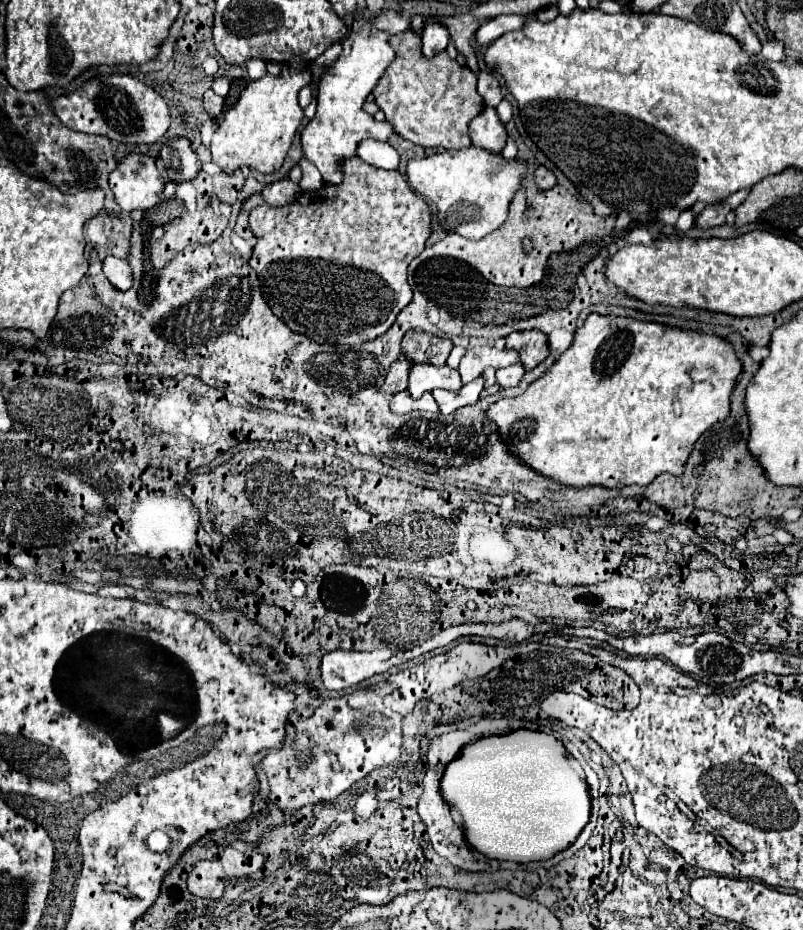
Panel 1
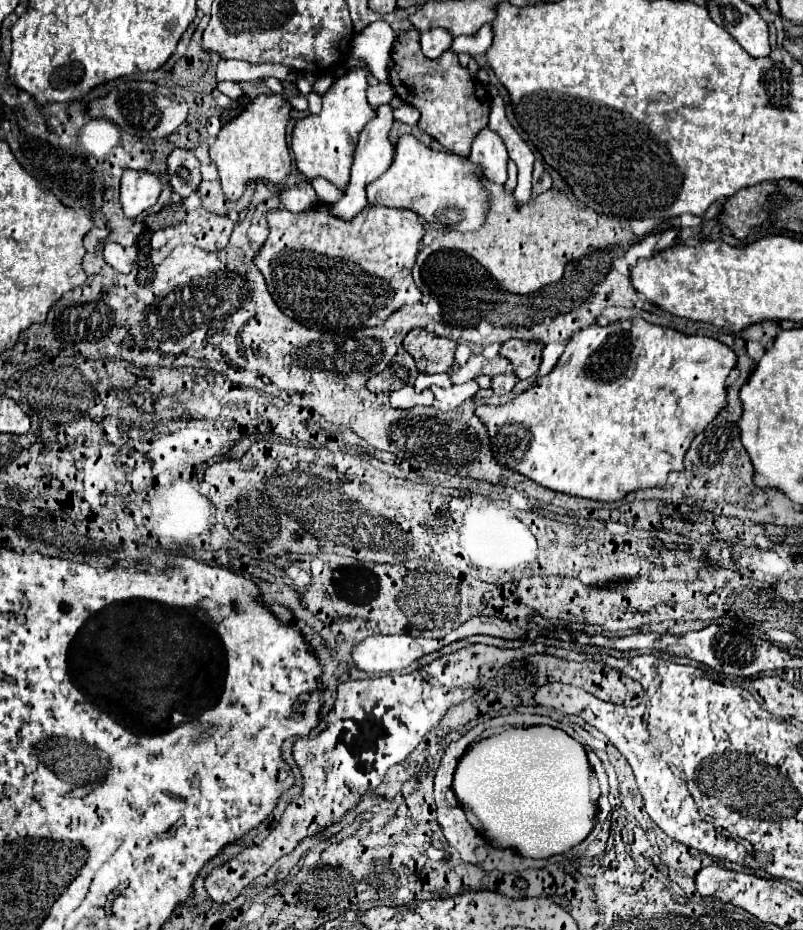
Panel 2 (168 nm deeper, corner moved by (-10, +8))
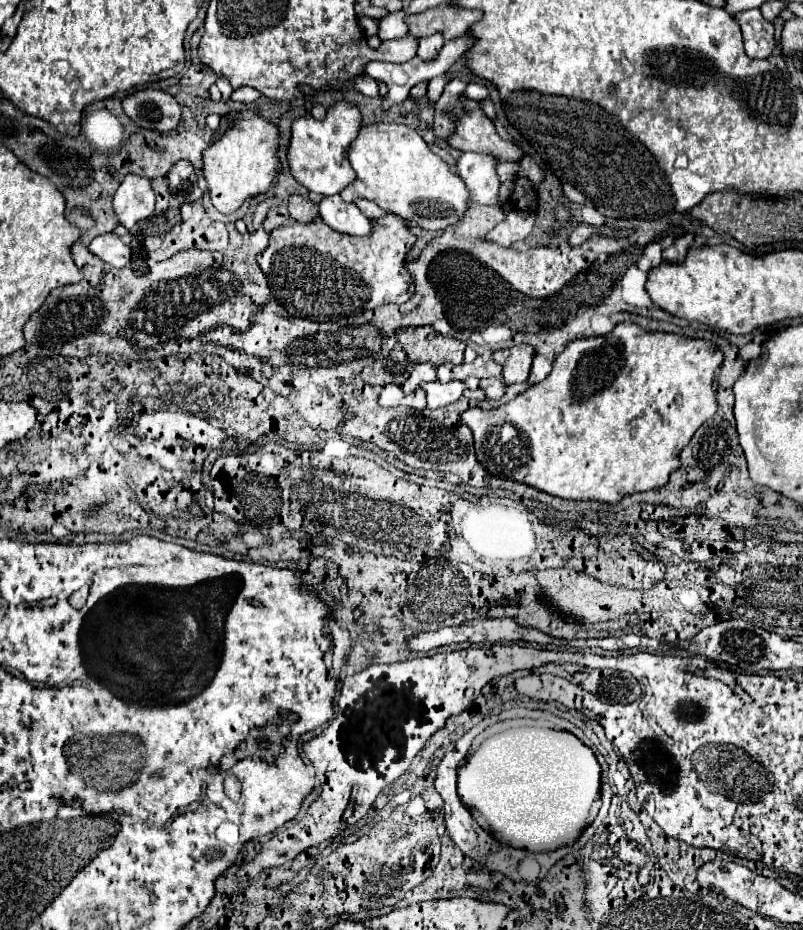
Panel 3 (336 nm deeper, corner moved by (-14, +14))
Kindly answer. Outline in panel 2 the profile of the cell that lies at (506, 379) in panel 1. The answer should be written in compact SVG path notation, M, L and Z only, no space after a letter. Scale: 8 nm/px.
M508 370L508 372L504 372L504 374L500 374L500 376L494 376L494 380L492 380L492 388L494 388L494 394L506 394L506 392L510 392L512 388L514 388L514 384L516 384L518 380L516 380L516 376L512 376L512 370Z

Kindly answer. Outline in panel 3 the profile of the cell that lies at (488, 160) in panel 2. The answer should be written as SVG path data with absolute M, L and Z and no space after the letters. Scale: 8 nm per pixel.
M464 152L456 162L456 174L464 180L468 188L468 204L494 206L502 204L498 194L498 176L496 176L496 160L476 152Z

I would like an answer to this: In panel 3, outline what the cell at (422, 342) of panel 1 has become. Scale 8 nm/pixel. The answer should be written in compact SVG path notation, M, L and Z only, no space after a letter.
M432 326L400 328L396 330L396 340L402 344L408 360L412 360L414 364L428 362L440 366L444 362L460 364L464 360L466 344L434 332Z

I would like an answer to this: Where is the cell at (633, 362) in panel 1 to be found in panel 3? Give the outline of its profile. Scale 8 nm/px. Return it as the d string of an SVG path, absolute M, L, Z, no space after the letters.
M632 322L618 324L610 336L580 338L556 356L552 372L508 404L484 412L470 408L462 422L474 434L474 450L484 470L496 478L516 480L564 500L598 500L618 504L626 494L656 490L680 468L680 452L700 424L718 410L712 380L722 352L706 342L666 332L644 332Z

